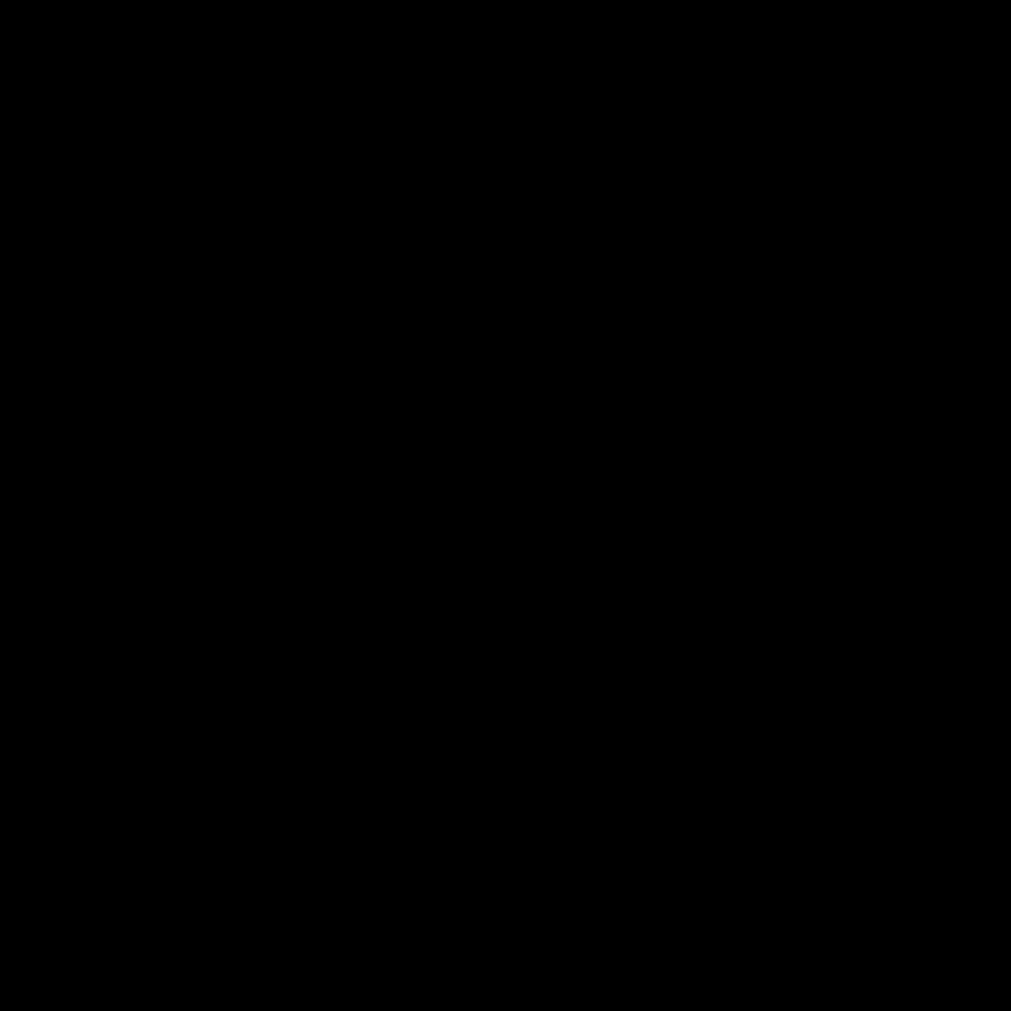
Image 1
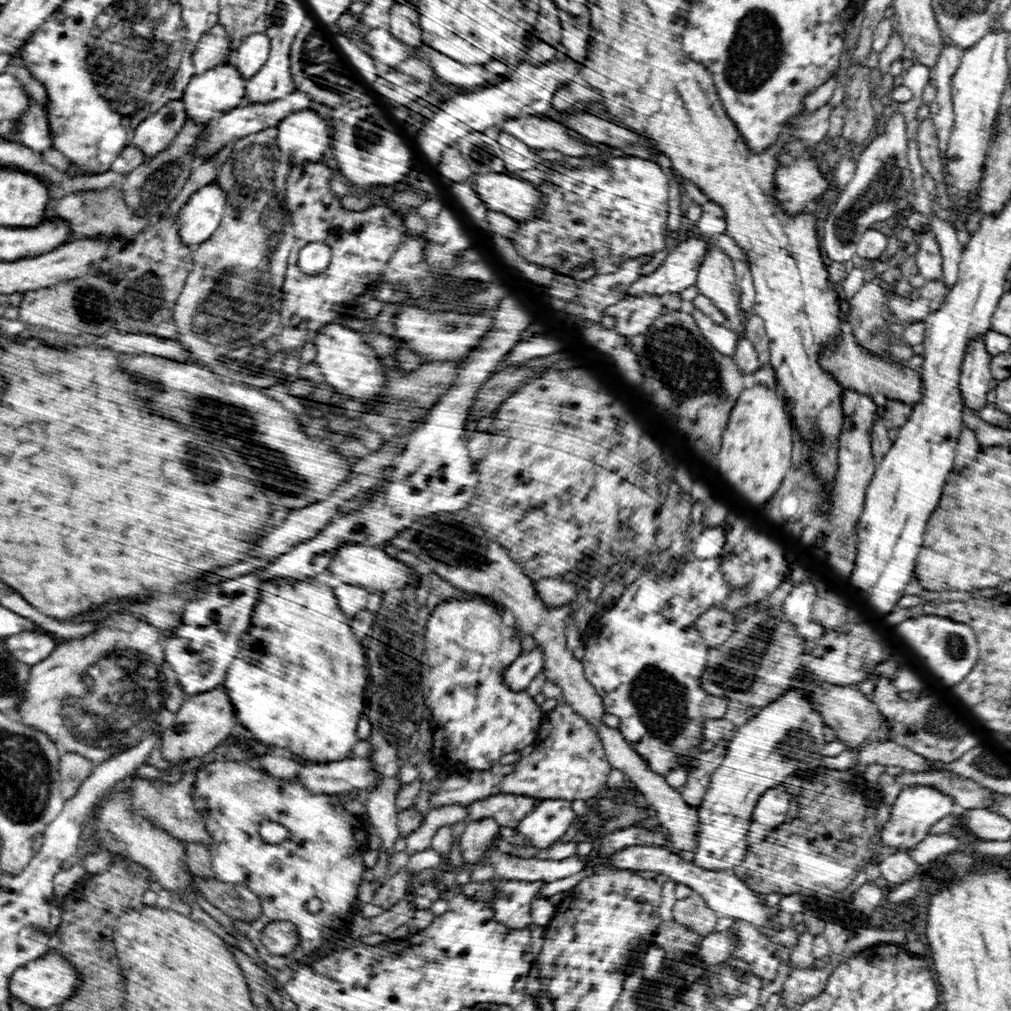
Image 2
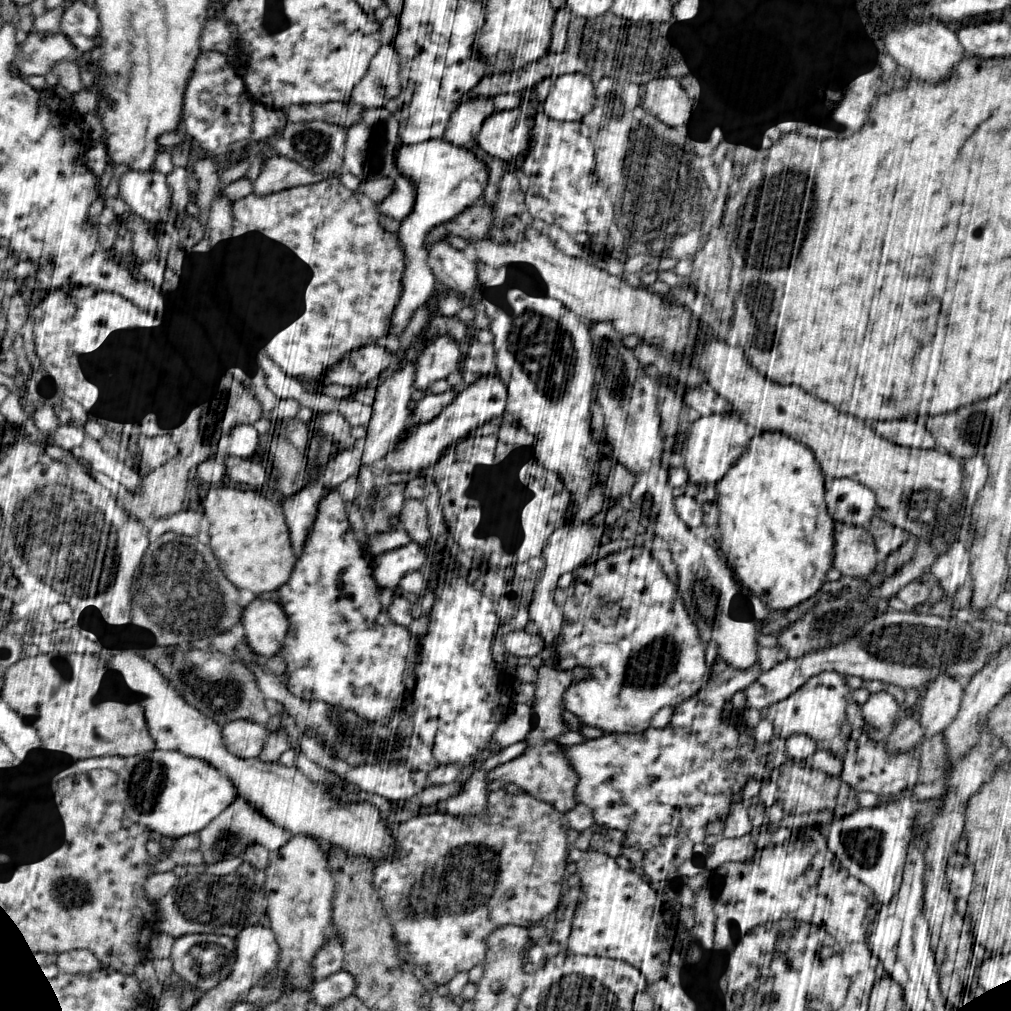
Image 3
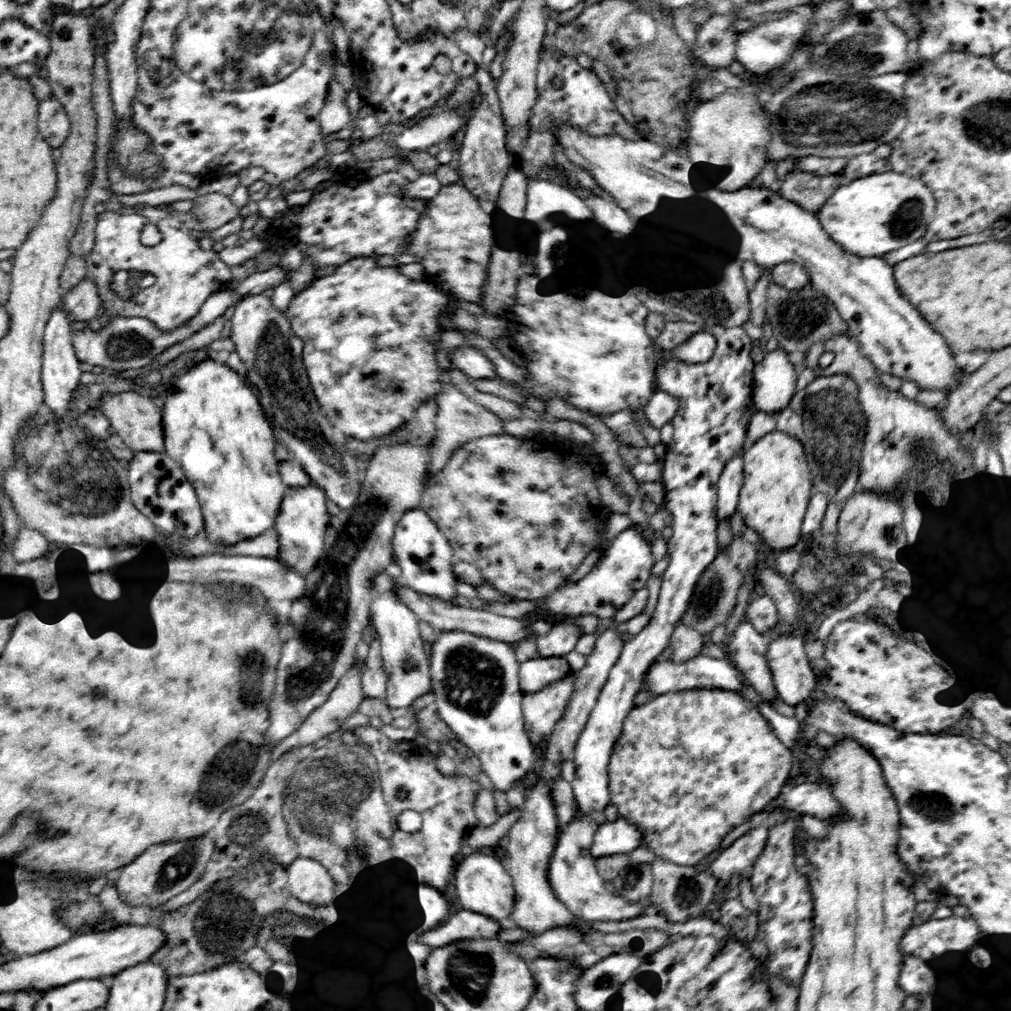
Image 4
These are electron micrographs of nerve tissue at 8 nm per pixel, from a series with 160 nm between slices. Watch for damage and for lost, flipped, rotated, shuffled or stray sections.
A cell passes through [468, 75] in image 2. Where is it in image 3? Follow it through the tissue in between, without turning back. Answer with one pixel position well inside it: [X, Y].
[381, 84]

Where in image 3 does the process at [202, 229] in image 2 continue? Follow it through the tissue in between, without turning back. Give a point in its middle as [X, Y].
[666, 97]

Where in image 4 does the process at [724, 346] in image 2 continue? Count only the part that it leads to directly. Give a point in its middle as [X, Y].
[746, 649]

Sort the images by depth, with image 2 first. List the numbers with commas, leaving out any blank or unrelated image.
2, 4, 3

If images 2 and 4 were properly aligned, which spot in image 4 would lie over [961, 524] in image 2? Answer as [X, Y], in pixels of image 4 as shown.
[956, 302]

